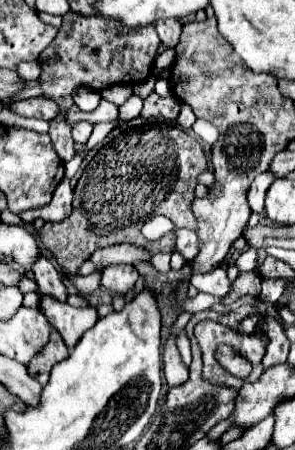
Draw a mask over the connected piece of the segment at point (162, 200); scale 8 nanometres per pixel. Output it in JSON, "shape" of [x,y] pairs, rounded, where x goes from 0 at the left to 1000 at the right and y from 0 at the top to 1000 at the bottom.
{"shape":[[[485,273],[464,282],[437,282],[410,291],[383,313],[369,313],[356,327],[342,327],[322,349],[302,358],[288,371],[281,389],[268,393],[254,411],[254,438],[247,438],[247,469],[227,487],[207,496],[153,496],[132,509],[132,531],[146,544],[180,562],[193,576],[207,602],[234,611],[261,611],[268,593],[322,562],[322,553],[369,549],[369,544],[403,544],[403,540],[451,540],[471,549],[505,553],[519,567],[525,562],[580,562],[593,522],[566,518],[539,536],[498,536],[478,522],[478,504],[498,487],[525,478],[559,478],[573,482],[593,504],[634,504],[634,509],[668,509],[668,491],[647,469],[647,451],[661,442],[661,411],[668,411],[668,389],[702,376],[702,353],[688,340],[681,318],[647,304],[641,296],[580,282],[580,278],[519,278],[519,273]]]}

